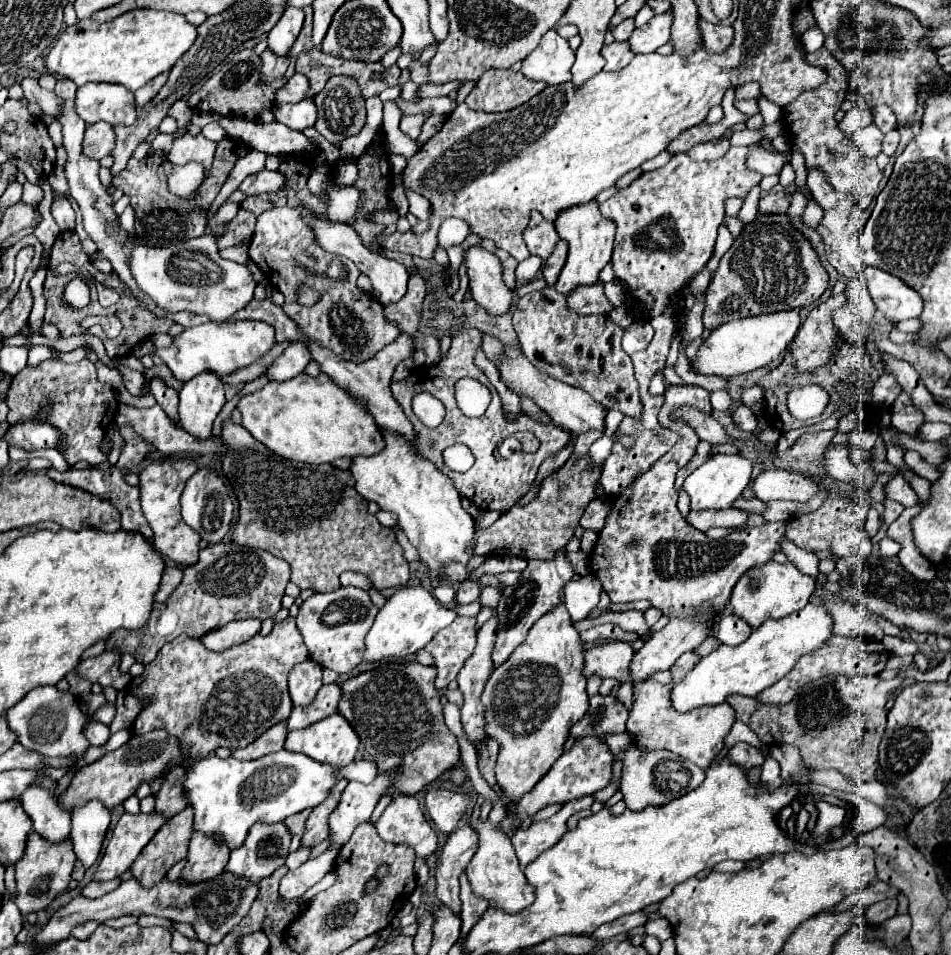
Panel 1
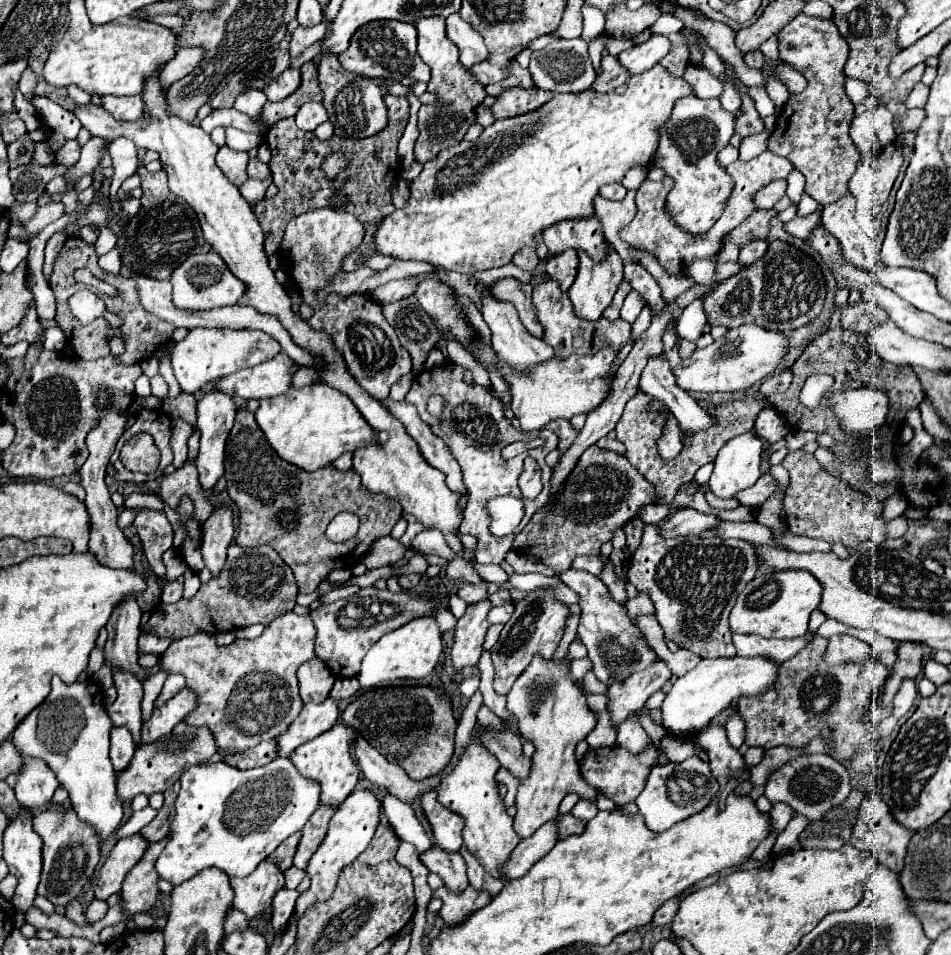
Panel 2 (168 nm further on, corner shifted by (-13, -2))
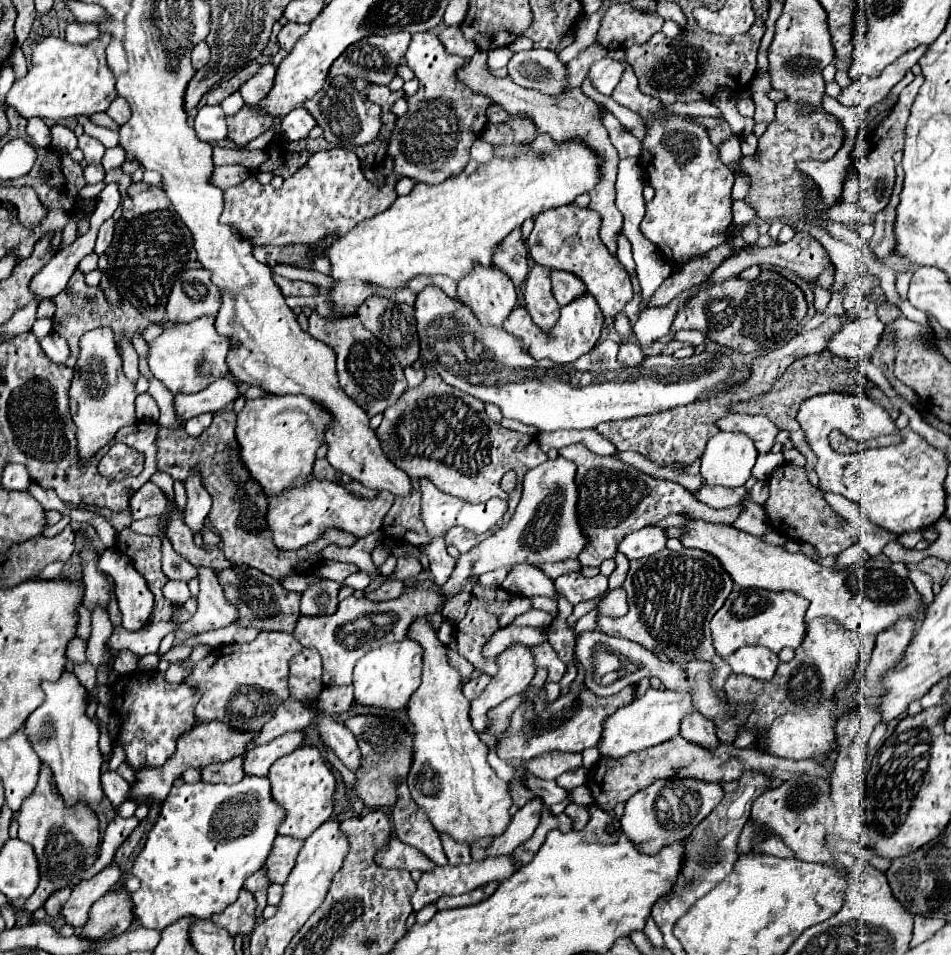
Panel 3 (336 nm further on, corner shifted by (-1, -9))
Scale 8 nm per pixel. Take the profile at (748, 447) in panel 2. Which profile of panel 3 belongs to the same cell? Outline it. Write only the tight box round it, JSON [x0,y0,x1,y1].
[701,433,757,487]

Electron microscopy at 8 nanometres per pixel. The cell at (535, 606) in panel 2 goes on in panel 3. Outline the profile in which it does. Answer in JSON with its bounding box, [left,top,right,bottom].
[469,643,535,733]

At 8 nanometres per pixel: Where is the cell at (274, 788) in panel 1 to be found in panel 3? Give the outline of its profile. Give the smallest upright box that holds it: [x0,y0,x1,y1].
[131,775,285,929]

